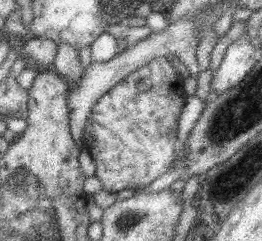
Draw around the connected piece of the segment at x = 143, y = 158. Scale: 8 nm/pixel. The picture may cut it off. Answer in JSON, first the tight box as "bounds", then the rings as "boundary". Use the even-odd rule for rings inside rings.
{"bounds":[84,57,188,193],"boundary":[[[158,57],[123,78],[98,98],[86,121],[84,146],[96,164],[95,175],[102,183],[101,188],[113,193],[129,188],[139,190],[172,168],[177,156],[179,118],[188,97],[183,84],[184,78],[178,74],[174,64],[167,57]]]}

